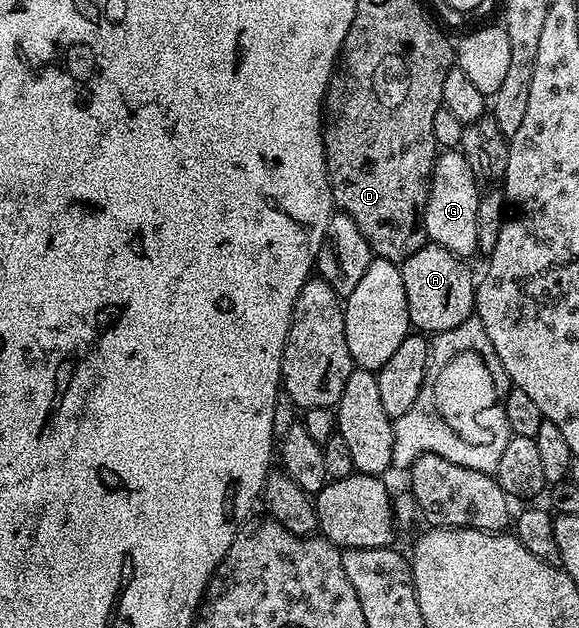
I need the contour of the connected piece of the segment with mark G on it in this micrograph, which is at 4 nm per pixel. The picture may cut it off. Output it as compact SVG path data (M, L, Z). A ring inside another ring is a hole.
M442 151L430 176L430 194L422 212L422 228L433 244L452 251L456 256L470 259L478 253L476 207L480 200L480 181L474 176L465 155L460 151Z

